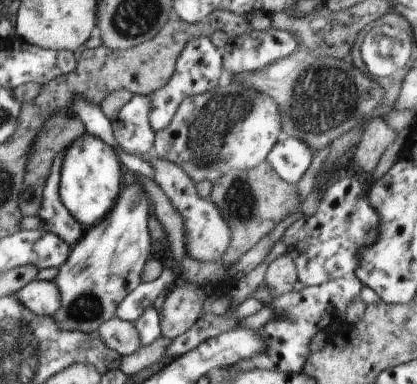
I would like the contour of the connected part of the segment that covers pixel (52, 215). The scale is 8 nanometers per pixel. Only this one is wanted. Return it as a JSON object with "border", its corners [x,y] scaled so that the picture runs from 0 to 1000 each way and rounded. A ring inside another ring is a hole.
{"border":[[[151,393],[132,406],[122,448],[103,495],[103,521],[94,542],[94,568],[103,573],[103,599],[141,615],[161,641],[173,643],[199,612],[204,594],[187,570],[170,557],[165,542],[149,526],[146,513],[146,458],[151,417],[156,417]]]}

